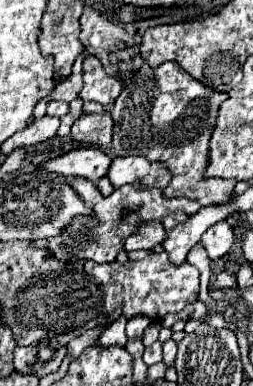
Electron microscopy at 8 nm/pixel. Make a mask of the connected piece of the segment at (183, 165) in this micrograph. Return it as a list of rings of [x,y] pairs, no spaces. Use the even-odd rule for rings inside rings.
[[[163,63],[155,69],[143,65],[115,99],[115,107],[111,111],[115,121],[111,155],[143,155],[149,161],[163,161],[173,175],[173,181],[163,189],[165,197],[185,197],[201,205],[227,203],[233,197],[237,181],[203,177],[209,161],[209,139],[215,127],[217,109],[225,99],[227,93],[207,89],[175,63]]]

